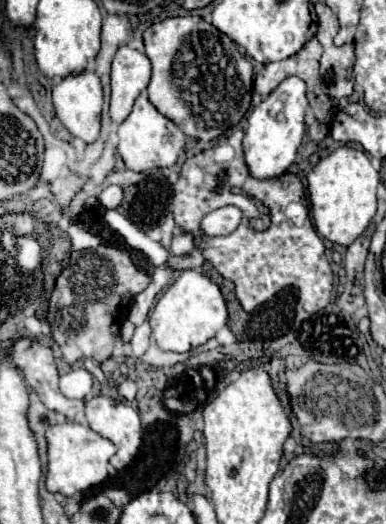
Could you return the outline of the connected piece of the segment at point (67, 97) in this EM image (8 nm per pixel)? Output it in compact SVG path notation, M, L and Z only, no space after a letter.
M86 69L82 73L72 73L64 77L60 83L52 89L52 101L58 119L64 123L64 127L74 135L80 137L86 143L96 141L100 131L100 111L102 111L102 85L94 71Z

